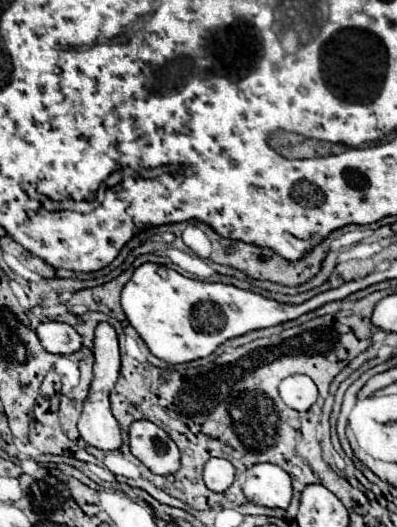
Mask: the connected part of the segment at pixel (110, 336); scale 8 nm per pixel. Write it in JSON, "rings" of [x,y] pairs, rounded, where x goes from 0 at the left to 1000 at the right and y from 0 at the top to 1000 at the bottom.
{"rings":[[[249,613],[239,624],[239,647],[234,647],[234,674],[239,674],[239,689],[234,689],[234,723],[224,738],[224,753],[219,765],[209,769],[209,784],[199,791],[199,822],[204,829],[259,856],[290,856],[305,848],[305,818],[300,806],[290,799],[290,791],[280,787],[280,772],[275,772],[275,746],[295,727],[300,715],[300,651],[295,651],[295,632],[275,613]]]}

